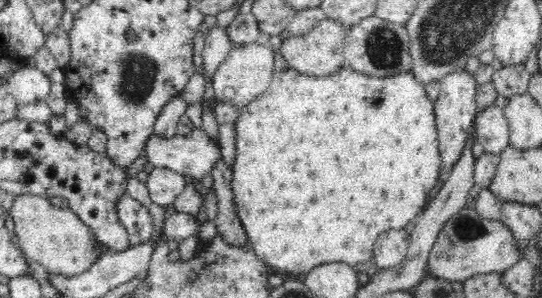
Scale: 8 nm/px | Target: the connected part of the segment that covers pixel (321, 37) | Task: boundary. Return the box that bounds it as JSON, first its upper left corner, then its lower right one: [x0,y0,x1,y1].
[278,17,346,76]

